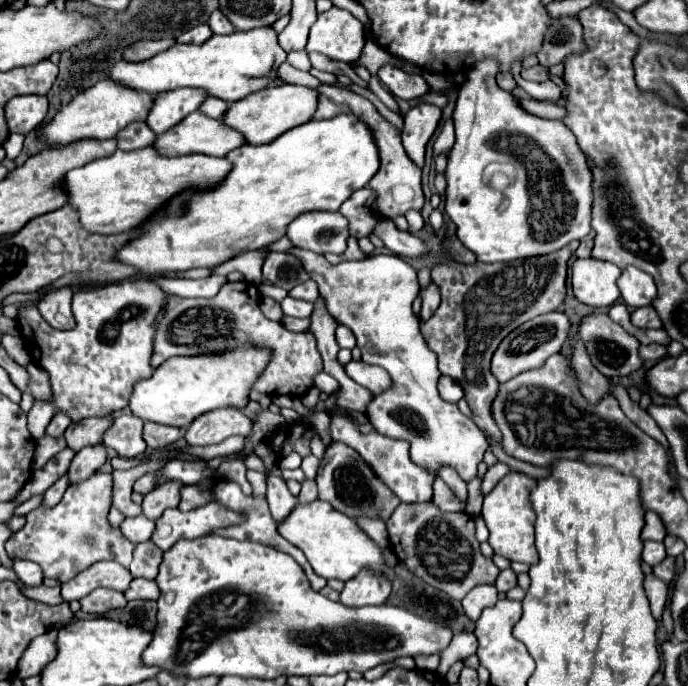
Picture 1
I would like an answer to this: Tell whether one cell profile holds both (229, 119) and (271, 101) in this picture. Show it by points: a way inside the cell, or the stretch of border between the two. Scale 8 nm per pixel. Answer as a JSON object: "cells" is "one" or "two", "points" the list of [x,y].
{"cells":"one","points":[[261,119]]}

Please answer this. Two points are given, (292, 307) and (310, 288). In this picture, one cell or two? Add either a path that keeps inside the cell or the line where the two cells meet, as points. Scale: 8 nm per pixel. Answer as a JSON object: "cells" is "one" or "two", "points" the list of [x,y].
{"cells":"two","points":[[287,295],[291,296],[292,298],[313,302]]}

